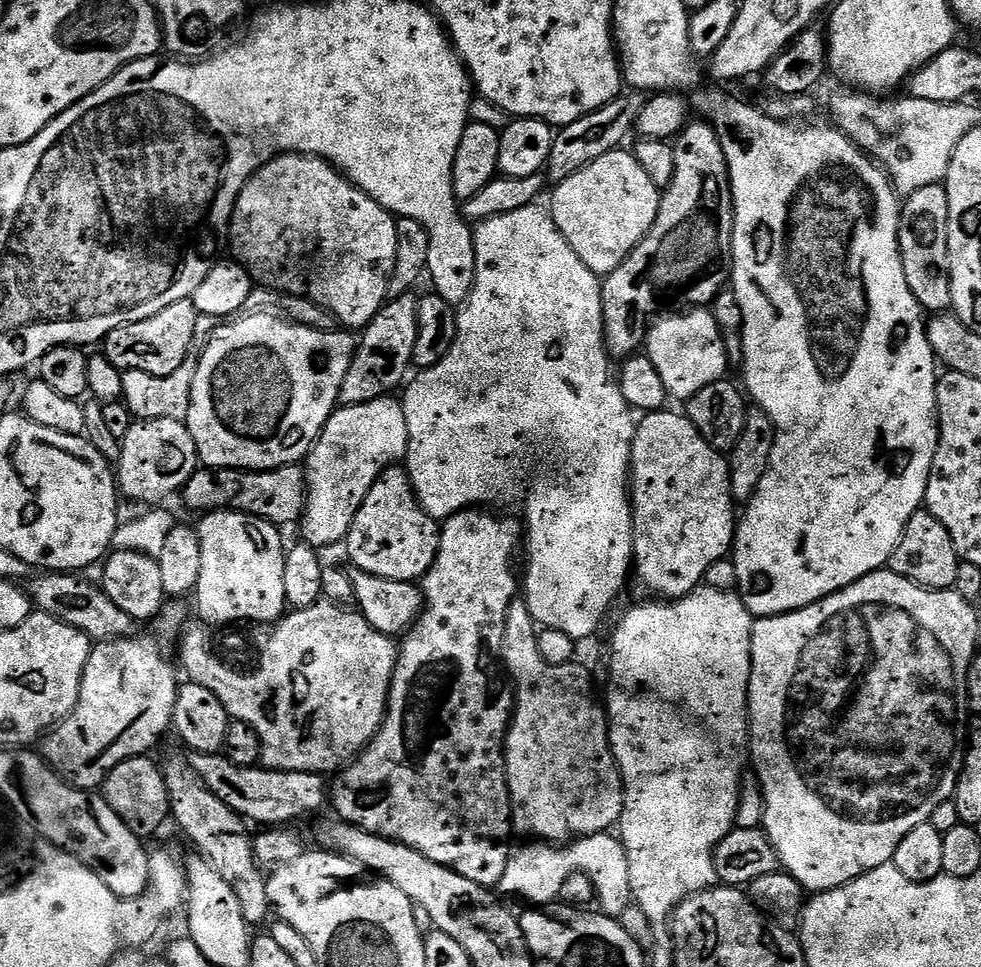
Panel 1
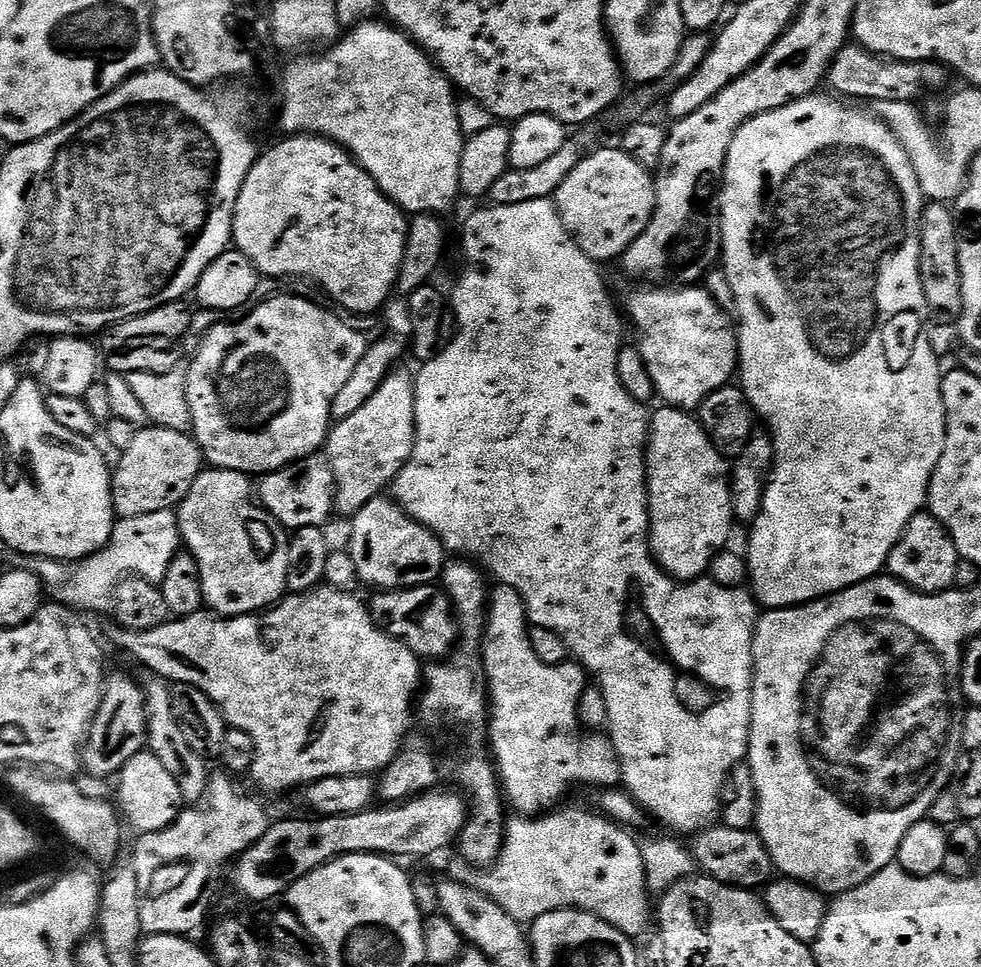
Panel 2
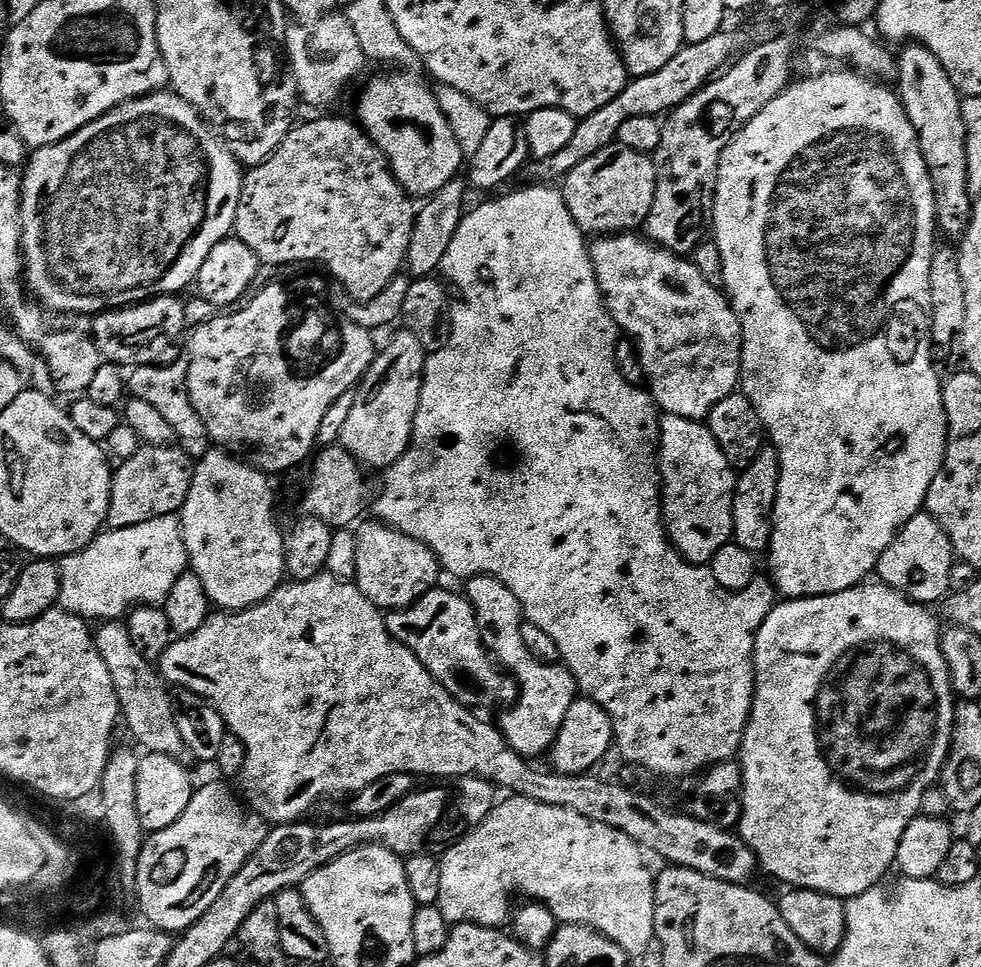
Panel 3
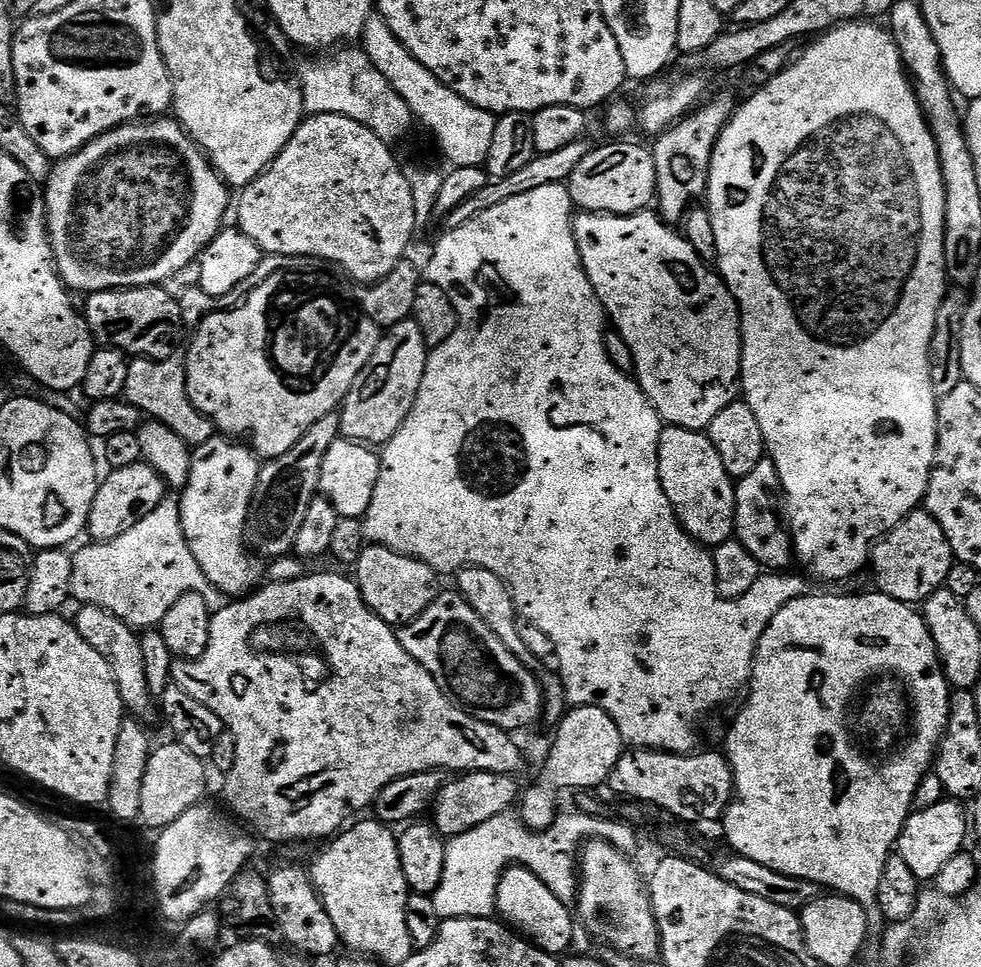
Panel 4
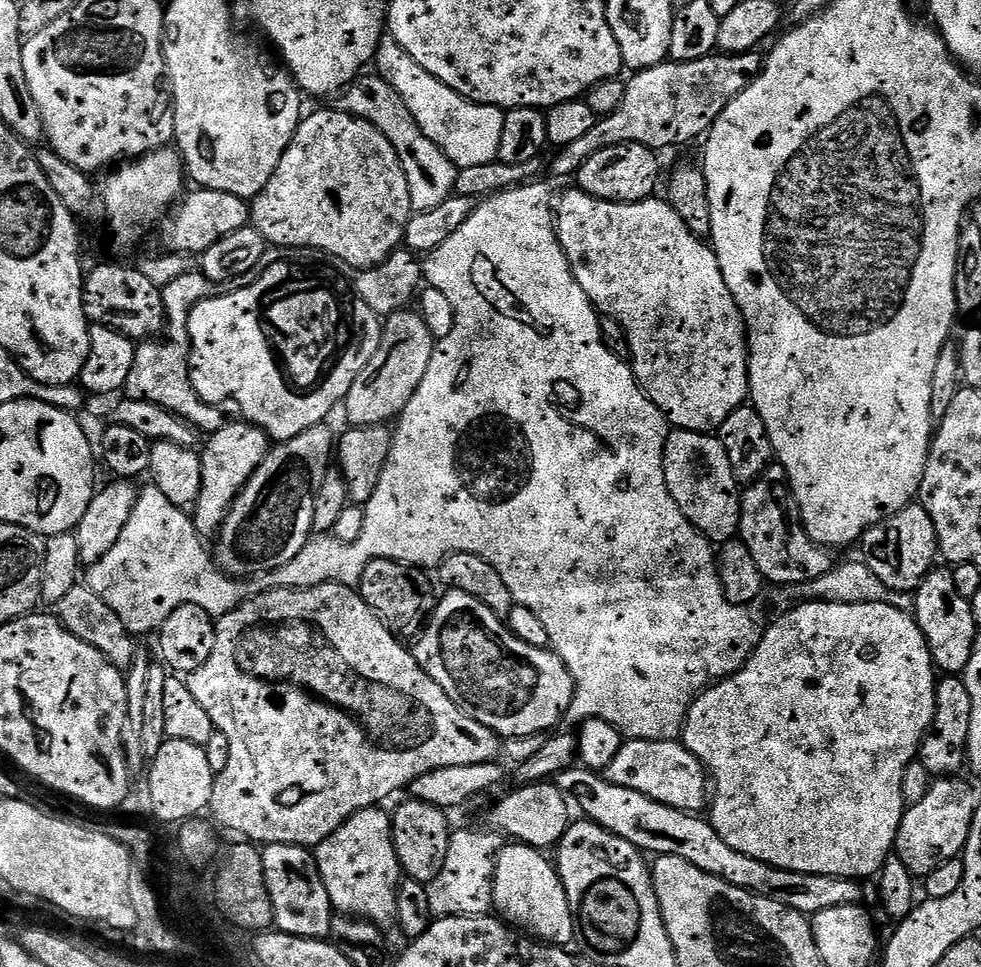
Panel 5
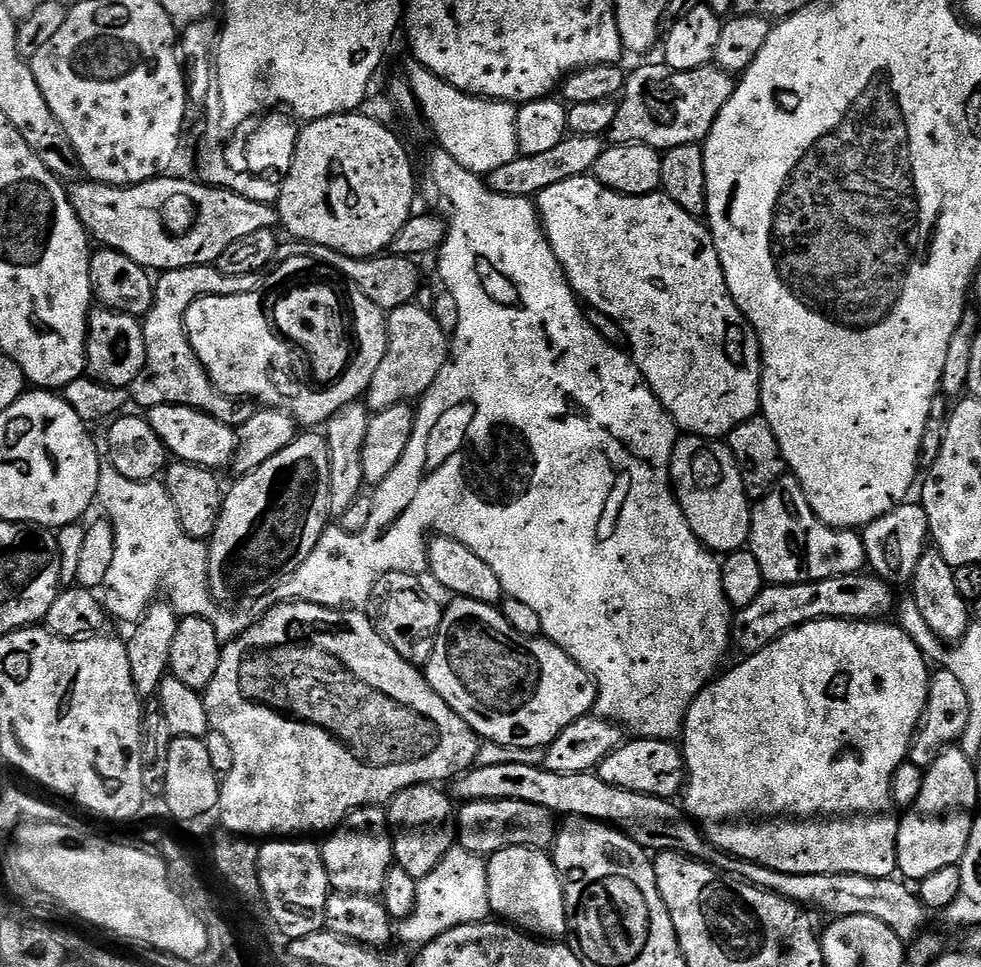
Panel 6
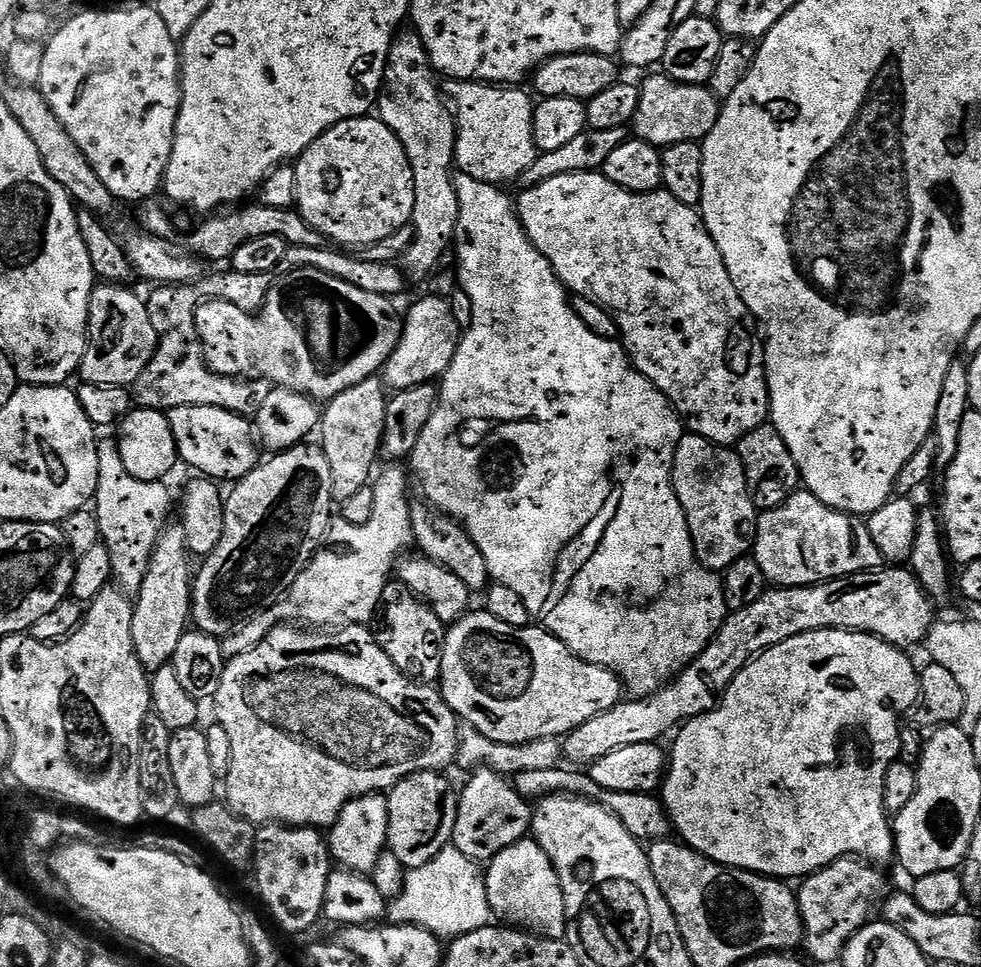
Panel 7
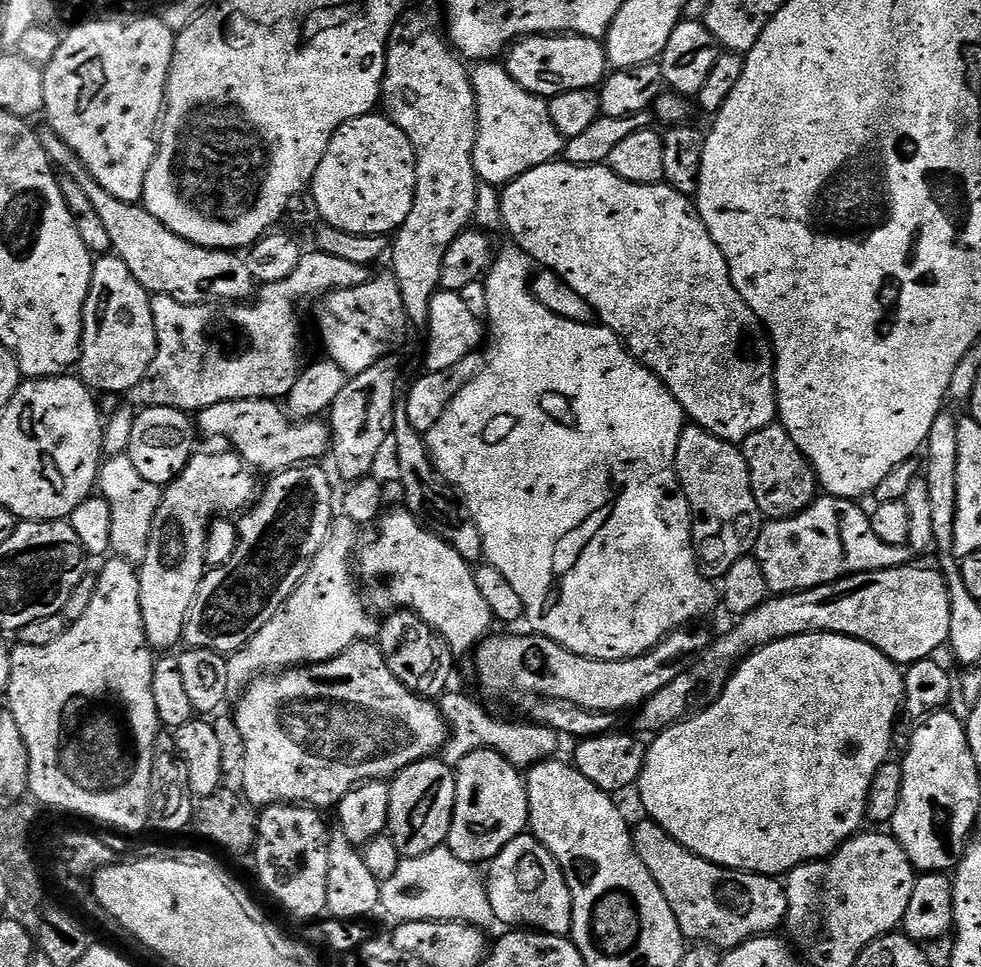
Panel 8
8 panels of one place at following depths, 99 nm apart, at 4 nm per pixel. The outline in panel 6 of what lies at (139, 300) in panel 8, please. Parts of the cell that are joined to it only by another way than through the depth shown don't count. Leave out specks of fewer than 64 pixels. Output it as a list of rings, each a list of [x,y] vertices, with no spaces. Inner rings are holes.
[[[100,306],[88,317],[86,372],[89,377],[110,388],[128,388],[146,362],[144,325],[137,317]]]

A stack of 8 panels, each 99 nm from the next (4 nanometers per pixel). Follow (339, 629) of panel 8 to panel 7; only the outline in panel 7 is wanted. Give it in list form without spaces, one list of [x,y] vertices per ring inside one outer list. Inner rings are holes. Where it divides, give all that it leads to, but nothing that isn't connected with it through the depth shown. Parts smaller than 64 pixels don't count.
[[[388,476],[378,480],[374,484],[374,514],[370,514],[370,522],[366,522],[366,526],[354,526],[343,518],[333,519],[332,523],[328,525],[326,543],[317,550],[312,561],[302,570],[302,574],[298,574],[288,595],[259,618],[253,619],[247,626],[241,627],[235,634],[227,637],[226,648],[232,656],[238,656],[250,651],[254,646],[258,646],[273,628],[283,625],[285,622],[311,626],[316,630],[335,630],[349,628],[351,624],[368,626],[377,619],[382,590],[390,582],[391,576],[388,575],[391,572],[393,575],[398,561],[405,555],[403,552],[408,547],[411,549],[414,544],[410,510],[408,509],[410,500],[409,497],[404,497],[403,486],[395,484]]]

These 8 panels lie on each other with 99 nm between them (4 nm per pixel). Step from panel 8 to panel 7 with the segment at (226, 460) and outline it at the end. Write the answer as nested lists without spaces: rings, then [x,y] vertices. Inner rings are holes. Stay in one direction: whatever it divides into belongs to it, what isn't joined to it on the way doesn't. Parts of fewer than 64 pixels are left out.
[[[165,527],[152,551],[148,569],[140,591],[135,593],[132,610],[132,633],[134,650],[149,673],[154,673],[164,664],[171,664],[178,642],[182,642],[190,628],[192,615],[193,569],[188,569],[190,553],[188,539],[183,527]]]

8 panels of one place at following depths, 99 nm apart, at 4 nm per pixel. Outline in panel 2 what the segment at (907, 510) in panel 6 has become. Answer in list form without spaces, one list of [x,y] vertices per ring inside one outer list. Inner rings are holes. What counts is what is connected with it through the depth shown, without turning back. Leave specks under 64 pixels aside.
[[[921,510],[917,516],[910,518],[902,538],[890,554],[886,568],[895,579],[908,585],[915,592],[935,594],[949,591],[955,585],[960,560],[954,542],[942,526],[942,522],[934,519],[931,512]]]

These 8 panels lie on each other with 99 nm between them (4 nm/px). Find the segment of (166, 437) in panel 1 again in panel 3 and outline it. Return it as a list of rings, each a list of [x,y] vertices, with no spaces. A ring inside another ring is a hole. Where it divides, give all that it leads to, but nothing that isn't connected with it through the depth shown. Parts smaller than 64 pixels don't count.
[[[141,446],[134,458],[123,461],[112,474],[112,488],[109,490],[108,518],[106,521],[109,529],[138,526],[138,522],[150,522],[150,518],[162,518],[179,513],[184,507],[186,494],[192,485],[193,461],[187,460],[176,446],[153,448]]]

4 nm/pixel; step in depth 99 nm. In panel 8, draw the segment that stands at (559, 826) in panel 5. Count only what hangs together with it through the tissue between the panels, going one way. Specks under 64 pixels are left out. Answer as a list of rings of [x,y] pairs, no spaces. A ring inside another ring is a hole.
[[[480,748],[466,754],[454,768],[456,801],[446,846],[462,862],[473,866],[491,862],[502,849],[529,827],[528,785],[521,769],[494,749]]]

